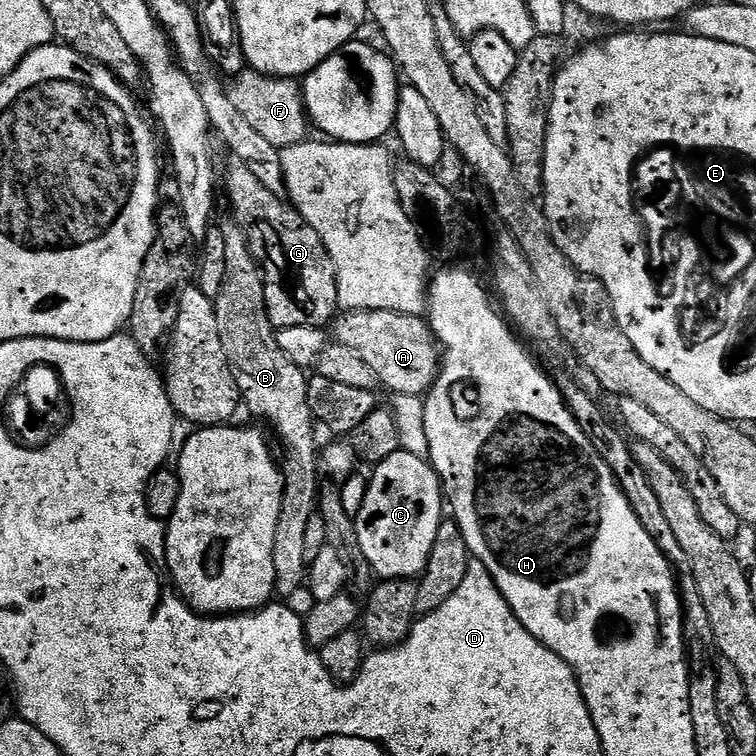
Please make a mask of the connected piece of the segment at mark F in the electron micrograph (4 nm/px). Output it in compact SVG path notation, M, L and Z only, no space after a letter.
M245 70L235 77L236 80L227 89L231 102L239 111L270 142L278 149L289 148L295 144L305 143L309 139L310 121L308 111L304 109L304 94L299 79L282 76L267 76L261 72Z

